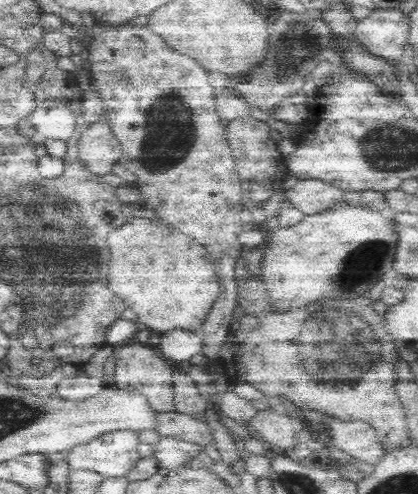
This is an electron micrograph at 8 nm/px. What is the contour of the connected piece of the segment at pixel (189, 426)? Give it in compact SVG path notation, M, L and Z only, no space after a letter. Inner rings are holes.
M180 412L155 413L152 429L159 436L170 436L188 443L195 443L205 447L211 444L211 435L204 421L197 420L191 415Z

